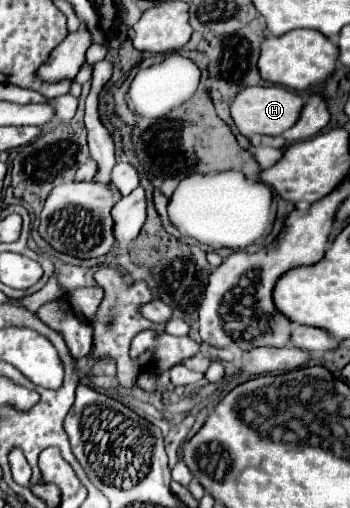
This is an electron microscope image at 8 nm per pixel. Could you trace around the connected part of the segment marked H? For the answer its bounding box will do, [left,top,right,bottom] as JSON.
[231,85,305,137]

